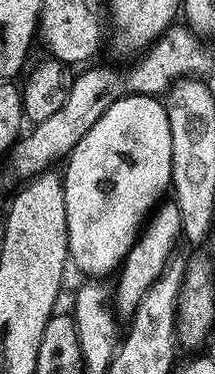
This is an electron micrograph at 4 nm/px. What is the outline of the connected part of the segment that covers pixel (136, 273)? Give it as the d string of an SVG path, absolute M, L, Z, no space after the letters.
M165 201L150 214L143 230L138 234L132 249L125 255L125 262L121 264L117 277L117 291L112 292L111 299L115 304L118 316L132 317L139 301L147 293L149 286L163 273L169 260L174 258L177 247L177 239L182 238L181 218L179 217L179 205L172 201Z

